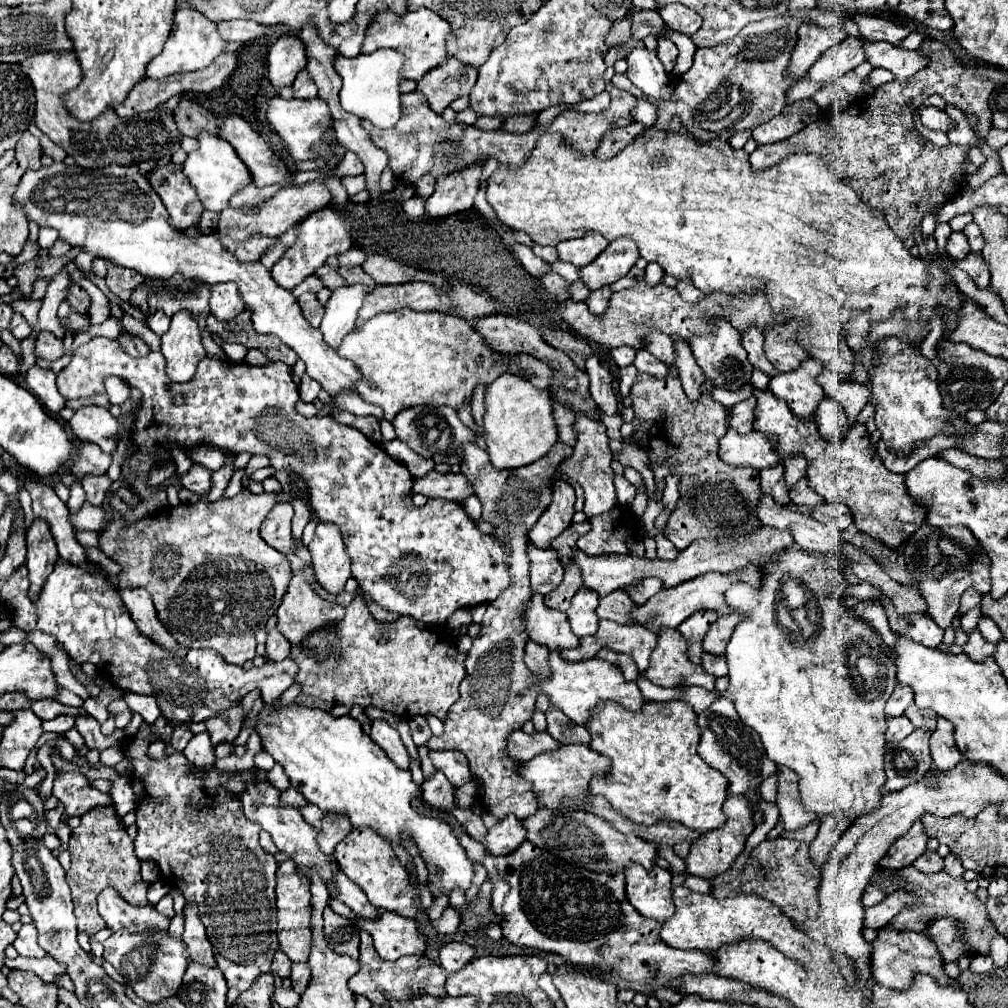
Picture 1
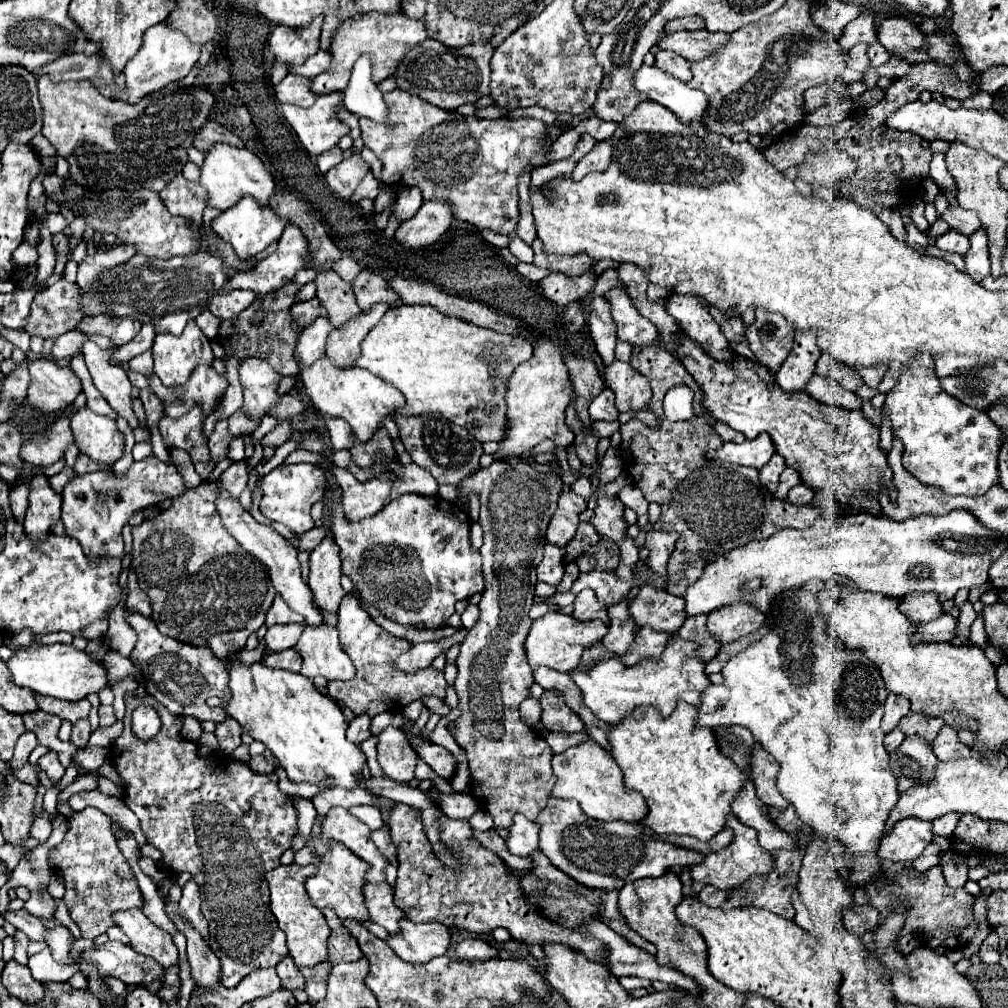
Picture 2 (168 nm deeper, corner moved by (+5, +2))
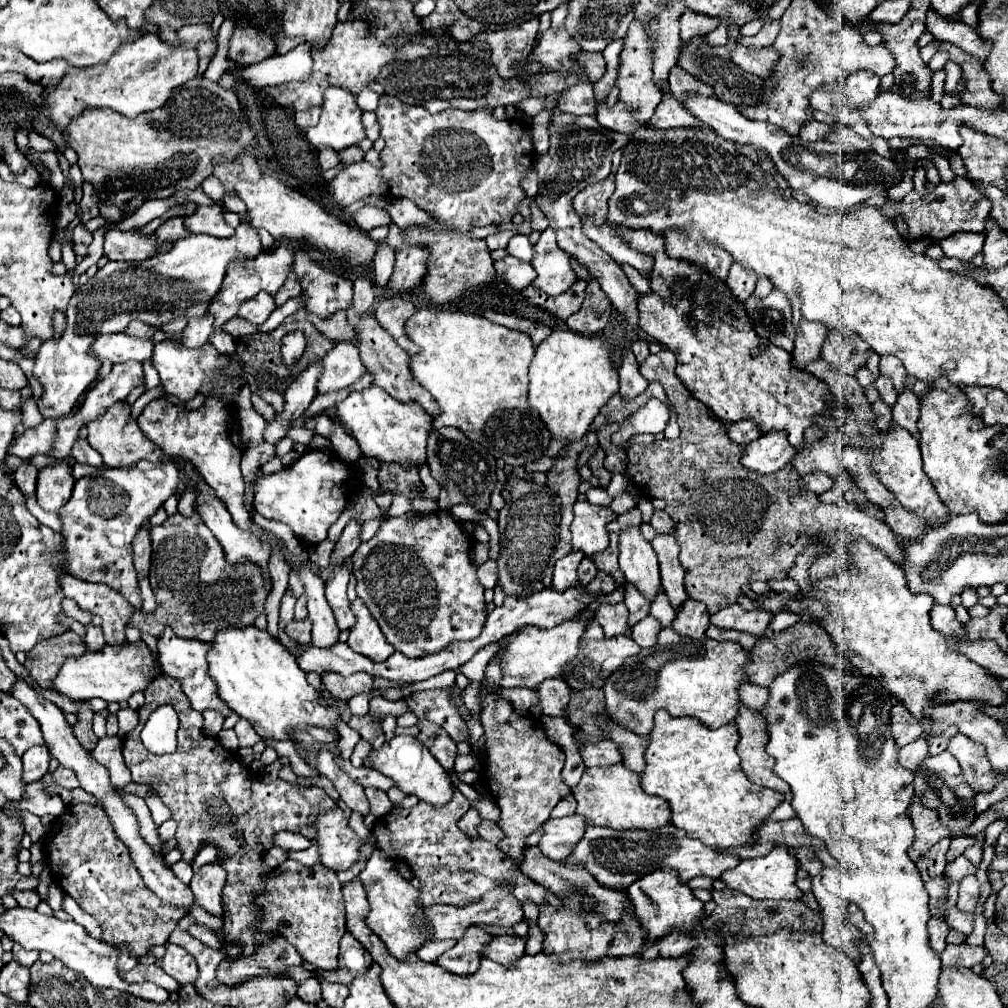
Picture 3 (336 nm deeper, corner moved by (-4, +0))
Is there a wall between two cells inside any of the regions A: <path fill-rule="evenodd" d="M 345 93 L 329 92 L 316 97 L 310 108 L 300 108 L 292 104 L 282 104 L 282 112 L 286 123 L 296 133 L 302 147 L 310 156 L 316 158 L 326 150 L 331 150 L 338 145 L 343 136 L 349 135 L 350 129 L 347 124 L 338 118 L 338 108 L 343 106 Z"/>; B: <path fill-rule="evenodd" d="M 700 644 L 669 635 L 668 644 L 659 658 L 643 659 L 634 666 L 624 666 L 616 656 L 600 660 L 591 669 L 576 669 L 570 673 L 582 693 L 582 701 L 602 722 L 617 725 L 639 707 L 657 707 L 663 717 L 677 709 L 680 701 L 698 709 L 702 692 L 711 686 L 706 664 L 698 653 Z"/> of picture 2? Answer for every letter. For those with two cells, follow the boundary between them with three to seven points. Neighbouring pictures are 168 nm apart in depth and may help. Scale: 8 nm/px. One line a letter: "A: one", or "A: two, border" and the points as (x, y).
A: one
B: one

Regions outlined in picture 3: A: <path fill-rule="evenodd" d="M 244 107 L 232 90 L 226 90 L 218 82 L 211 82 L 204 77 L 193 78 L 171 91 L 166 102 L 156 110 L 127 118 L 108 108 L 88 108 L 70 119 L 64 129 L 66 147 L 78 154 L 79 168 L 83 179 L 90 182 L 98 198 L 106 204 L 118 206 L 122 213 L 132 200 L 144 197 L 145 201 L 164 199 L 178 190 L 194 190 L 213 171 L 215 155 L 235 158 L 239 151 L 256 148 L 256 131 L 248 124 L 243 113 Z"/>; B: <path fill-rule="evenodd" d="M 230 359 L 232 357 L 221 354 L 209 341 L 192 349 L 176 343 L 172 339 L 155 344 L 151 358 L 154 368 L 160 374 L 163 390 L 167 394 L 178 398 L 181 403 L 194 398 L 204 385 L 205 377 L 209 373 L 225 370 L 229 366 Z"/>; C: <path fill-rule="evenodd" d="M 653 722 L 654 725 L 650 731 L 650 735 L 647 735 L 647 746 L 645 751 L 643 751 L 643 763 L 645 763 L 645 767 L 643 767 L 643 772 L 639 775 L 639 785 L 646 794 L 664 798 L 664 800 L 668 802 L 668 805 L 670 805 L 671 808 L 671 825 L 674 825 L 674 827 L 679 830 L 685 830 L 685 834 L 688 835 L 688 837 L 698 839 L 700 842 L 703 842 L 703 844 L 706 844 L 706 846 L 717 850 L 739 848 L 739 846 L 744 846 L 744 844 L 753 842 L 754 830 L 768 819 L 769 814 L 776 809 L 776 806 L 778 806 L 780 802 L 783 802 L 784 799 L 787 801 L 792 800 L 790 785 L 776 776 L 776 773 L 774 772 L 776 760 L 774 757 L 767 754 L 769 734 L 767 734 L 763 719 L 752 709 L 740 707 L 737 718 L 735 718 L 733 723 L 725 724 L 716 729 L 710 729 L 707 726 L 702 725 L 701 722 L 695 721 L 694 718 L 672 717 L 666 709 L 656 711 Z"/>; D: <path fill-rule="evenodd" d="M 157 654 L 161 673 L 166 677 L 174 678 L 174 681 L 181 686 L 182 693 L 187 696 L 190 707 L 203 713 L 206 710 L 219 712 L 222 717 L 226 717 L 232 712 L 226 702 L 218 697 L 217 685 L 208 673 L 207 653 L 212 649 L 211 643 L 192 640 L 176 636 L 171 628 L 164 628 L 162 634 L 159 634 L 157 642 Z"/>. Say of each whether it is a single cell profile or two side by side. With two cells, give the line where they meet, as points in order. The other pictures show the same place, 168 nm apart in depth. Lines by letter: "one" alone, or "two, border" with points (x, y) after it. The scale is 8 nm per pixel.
A: one
B: one
C: two, border (735, 722), (738, 732), (736, 750), (742, 771), (754, 783), (775, 789), (785, 798)
D: one

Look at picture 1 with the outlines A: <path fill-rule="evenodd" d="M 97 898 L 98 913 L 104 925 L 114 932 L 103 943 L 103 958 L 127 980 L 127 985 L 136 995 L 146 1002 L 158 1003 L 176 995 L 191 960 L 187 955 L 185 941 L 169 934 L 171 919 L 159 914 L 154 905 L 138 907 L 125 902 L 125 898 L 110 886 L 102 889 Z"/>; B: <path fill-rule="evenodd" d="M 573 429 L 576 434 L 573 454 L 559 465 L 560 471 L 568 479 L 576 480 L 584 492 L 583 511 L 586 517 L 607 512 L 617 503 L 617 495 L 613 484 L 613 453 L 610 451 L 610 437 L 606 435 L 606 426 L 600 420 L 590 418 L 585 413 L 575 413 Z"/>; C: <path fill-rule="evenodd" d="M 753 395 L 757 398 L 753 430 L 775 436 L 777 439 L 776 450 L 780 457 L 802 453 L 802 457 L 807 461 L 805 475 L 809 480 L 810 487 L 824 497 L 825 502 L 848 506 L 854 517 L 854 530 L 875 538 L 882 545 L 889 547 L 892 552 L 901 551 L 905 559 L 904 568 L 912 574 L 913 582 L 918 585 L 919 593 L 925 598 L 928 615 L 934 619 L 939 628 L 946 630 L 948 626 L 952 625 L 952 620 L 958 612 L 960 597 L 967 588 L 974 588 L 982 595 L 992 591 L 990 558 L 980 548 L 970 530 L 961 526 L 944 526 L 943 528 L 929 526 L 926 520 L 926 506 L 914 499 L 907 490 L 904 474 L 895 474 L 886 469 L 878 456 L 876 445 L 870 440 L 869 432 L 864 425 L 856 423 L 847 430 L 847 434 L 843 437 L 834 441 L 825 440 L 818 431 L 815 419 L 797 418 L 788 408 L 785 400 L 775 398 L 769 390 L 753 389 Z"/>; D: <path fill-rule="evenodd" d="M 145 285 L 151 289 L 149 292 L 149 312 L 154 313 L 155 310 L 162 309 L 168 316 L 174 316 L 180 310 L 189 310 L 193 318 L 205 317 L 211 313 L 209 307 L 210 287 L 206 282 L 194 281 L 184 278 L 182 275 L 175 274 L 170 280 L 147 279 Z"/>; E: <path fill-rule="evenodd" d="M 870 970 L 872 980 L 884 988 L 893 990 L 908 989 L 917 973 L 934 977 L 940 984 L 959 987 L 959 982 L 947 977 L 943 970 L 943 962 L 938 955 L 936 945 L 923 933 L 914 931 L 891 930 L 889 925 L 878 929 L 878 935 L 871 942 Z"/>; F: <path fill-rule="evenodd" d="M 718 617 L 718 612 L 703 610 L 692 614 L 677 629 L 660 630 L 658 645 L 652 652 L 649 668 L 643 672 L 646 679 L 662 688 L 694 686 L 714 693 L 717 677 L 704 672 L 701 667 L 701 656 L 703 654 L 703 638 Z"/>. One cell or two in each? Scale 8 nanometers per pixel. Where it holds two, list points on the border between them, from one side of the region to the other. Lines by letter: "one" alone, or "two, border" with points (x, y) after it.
A: two, border (167, 929), (146, 928), (140, 931), (130, 931), (126, 928), (121, 928), (114, 932)
B: one
C: two, border (927, 525), (922, 525), (912, 533), (900, 549)
D: one
E: one
F: two, border (677, 628), (677, 631), (686, 642), (686, 655), (694, 663), (700, 665)

